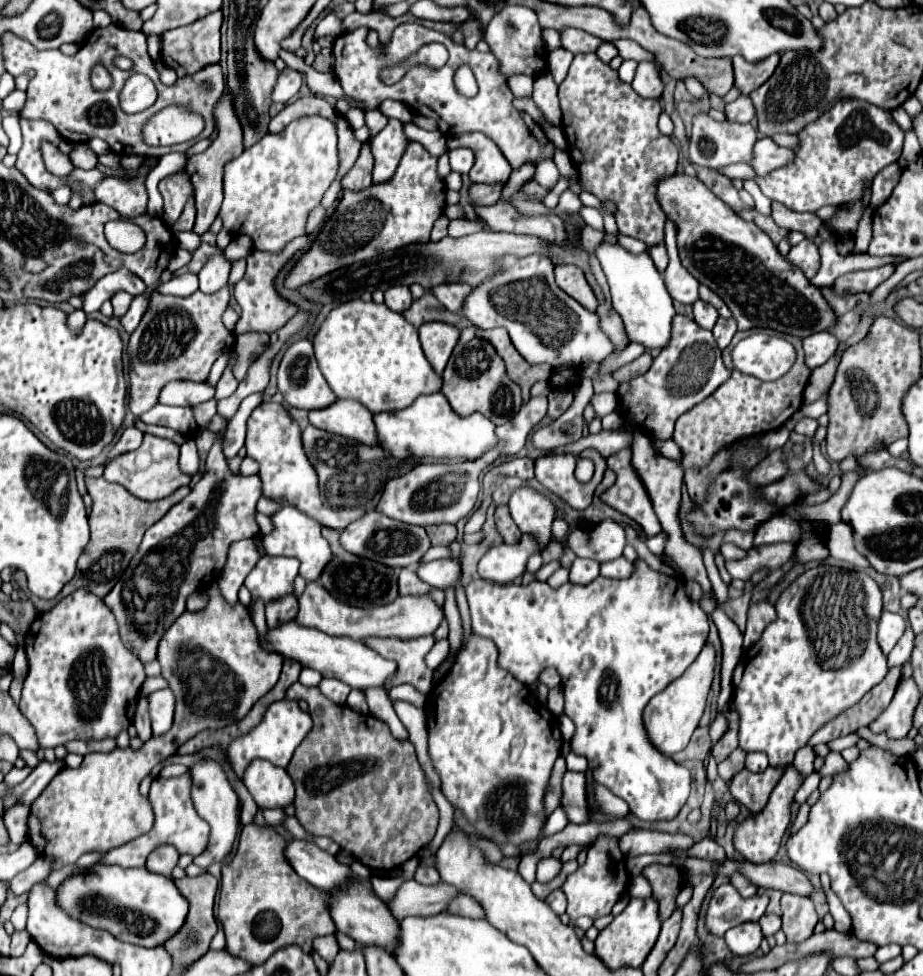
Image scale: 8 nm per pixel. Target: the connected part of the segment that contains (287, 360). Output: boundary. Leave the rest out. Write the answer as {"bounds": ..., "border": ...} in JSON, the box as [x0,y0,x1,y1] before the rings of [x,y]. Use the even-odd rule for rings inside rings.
{"bounds":[277,339,337,411],"border":[[[299,339],[287,347],[287,351],[283,353],[283,359],[279,363],[277,387],[289,405],[305,409],[305,411],[323,409],[325,405],[331,405],[337,399],[337,397],[333,397],[333,391],[329,389],[329,385],[325,385],[325,377],[321,377],[321,371],[315,361],[313,345],[309,339]]]}

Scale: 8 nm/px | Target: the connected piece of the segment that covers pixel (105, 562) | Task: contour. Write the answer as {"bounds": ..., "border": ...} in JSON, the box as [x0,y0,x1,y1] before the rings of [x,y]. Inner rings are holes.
{"bounds":[13,477,191,613],"border":[[[89,477],[89,479],[85,479],[85,483],[87,483],[87,489],[91,491],[91,497],[93,497],[93,509],[91,509],[91,515],[89,515],[89,521],[91,521],[91,541],[87,543],[85,551],[79,557],[75,577],[63,587],[63,591],[55,599],[45,601],[45,599],[35,597],[33,593],[29,593],[25,573],[21,573],[21,571],[15,571],[13,573],[13,579],[17,581],[17,585],[21,587],[21,591],[33,601],[33,605],[37,607],[39,613],[53,609],[63,597],[71,595],[79,587],[89,589],[97,597],[105,597],[113,589],[113,585],[119,581],[119,577],[123,575],[123,571],[127,569],[127,565],[129,565],[131,557],[135,555],[135,551],[137,551],[137,547],[139,547],[145,531],[153,523],[157,523],[175,503],[179,503],[191,491],[189,487],[181,487],[171,497],[165,497],[165,499],[159,499],[159,501],[151,501],[149,503],[149,501],[141,501],[141,499],[133,497],[121,485],[109,483],[103,477],[97,477],[97,479]]]}

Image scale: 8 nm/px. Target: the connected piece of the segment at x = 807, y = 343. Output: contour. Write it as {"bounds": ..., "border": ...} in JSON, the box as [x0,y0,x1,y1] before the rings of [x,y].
{"bounds":[803,331,837,369],"border":[[[821,331],[817,335],[809,335],[803,339],[803,351],[805,351],[805,365],[809,369],[815,369],[819,365],[823,365],[827,359],[833,357],[837,349],[837,339],[827,333]]]}

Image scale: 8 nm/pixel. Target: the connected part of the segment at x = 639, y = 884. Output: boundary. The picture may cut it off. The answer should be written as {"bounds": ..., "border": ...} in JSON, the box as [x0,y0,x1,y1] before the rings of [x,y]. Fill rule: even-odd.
{"bounds":[629,875,651,899],"border":[[[643,875],[633,877],[631,879],[631,885],[629,885],[629,895],[631,897],[637,897],[637,899],[651,897],[651,885],[649,885],[649,881]]]}

